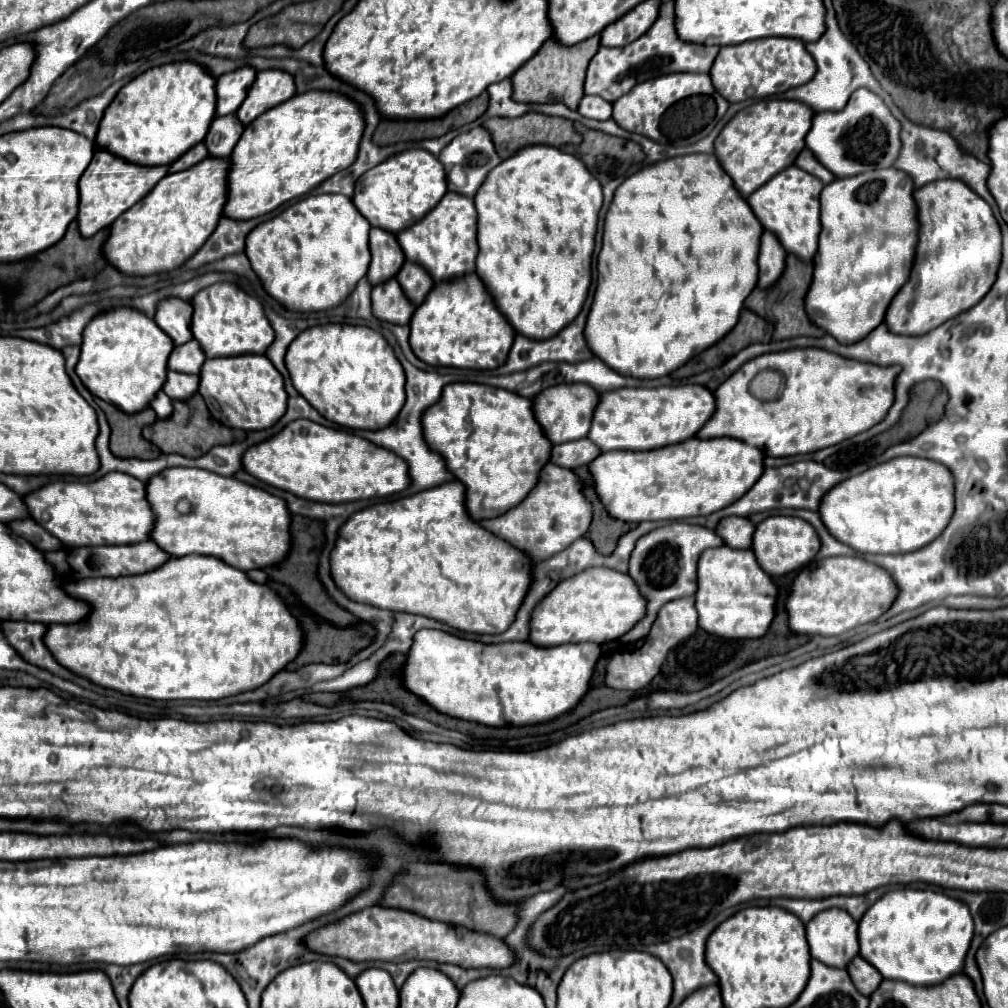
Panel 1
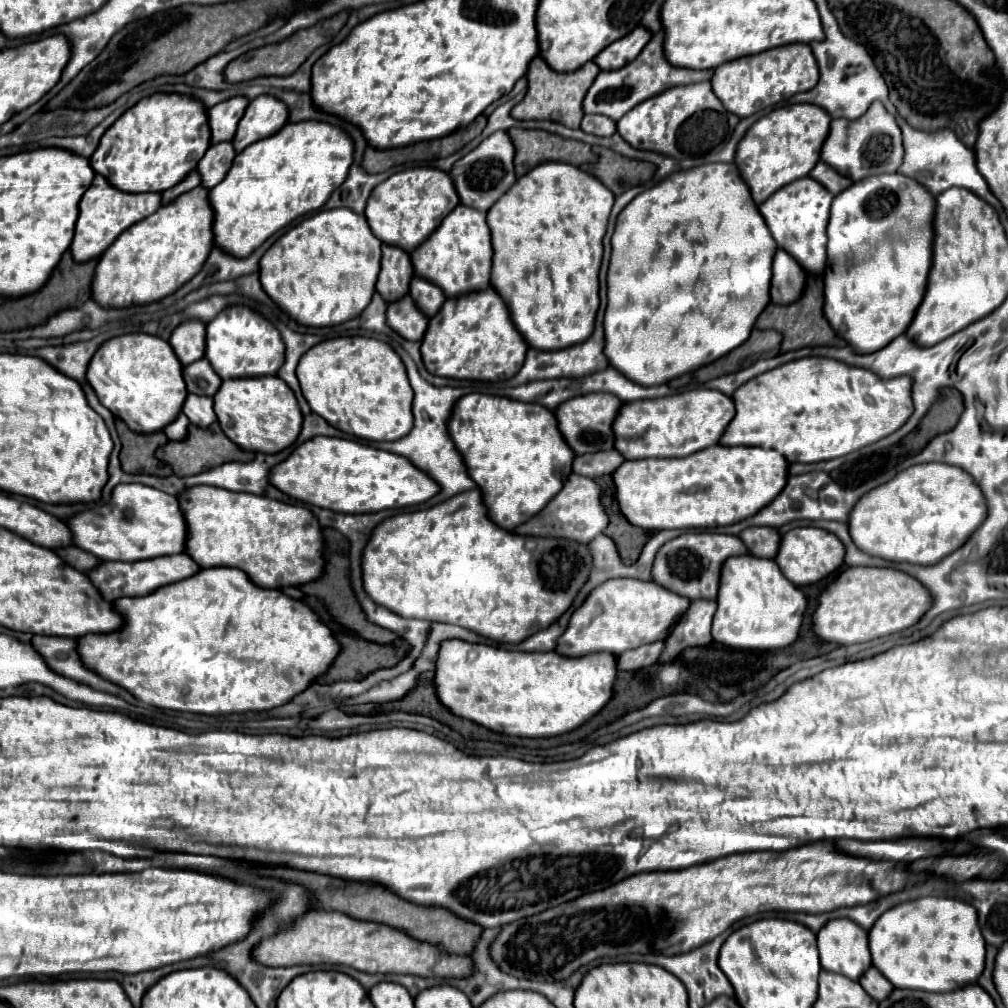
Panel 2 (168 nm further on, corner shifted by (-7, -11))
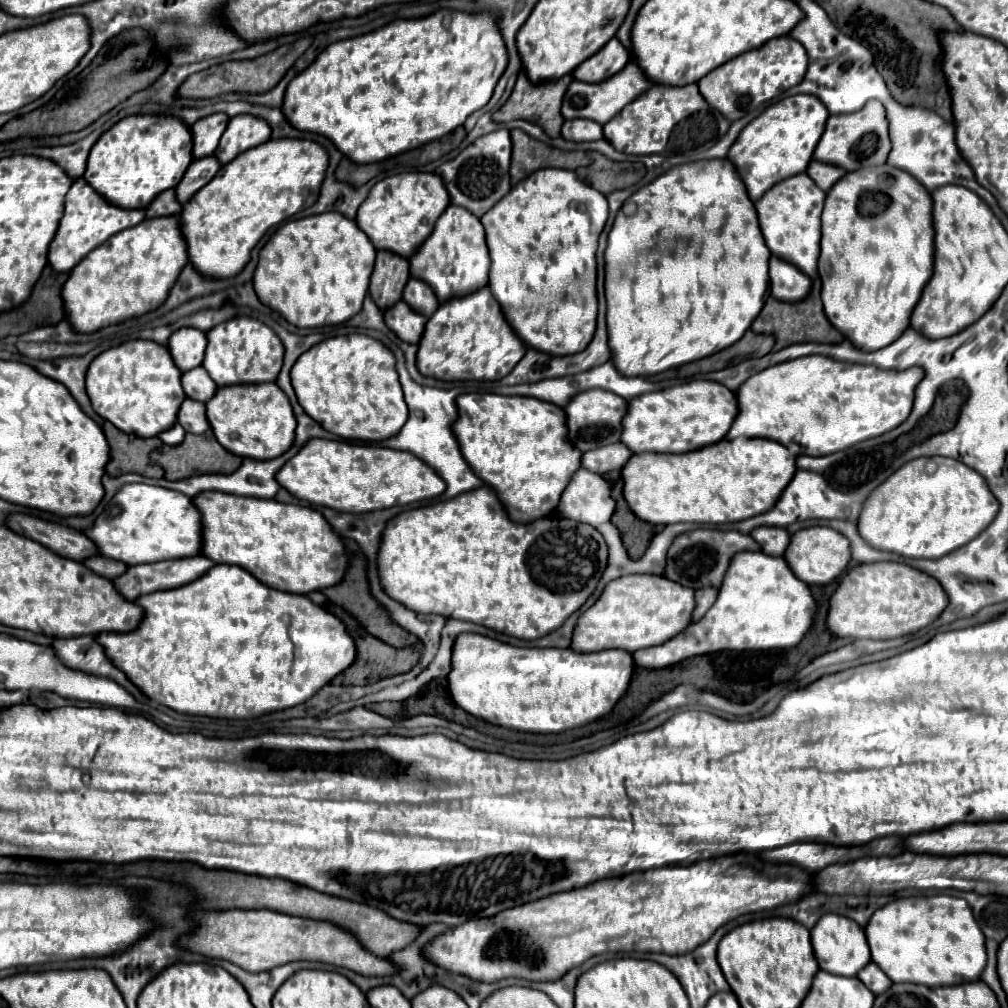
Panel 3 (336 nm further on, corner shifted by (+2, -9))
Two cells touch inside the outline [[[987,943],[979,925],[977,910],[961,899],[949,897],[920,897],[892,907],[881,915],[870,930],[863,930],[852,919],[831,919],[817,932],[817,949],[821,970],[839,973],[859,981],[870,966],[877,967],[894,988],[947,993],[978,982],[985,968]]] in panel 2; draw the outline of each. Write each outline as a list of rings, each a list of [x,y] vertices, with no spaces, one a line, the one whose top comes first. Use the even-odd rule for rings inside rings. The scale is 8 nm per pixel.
[[[920,897],[914,899],[914,901],[905,901],[892,907],[886,913],[881,915],[881,918],[877,920],[877,923],[869,930],[869,948],[871,951],[873,967],[877,967],[882,972],[882,975],[894,985],[894,988],[906,988],[912,990],[929,991],[930,993],[947,993],[951,991],[957,991],[958,988],[965,987],[965,985],[971,985],[971,983],[978,982],[979,976],[985,968],[986,959],[986,947],[987,943],[983,938],[981,927],[979,925],[977,910],[973,905],[969,905],[966,901],[961,899],[954,899],[949,897]]]
[[[847,917],[831,919],[826,923],[826,926],[819,929],[817,932],[817,949],[821,970],[839,973],[854,981],[859,981],[863,973],[870,966],[873,966],[869,948],[869,930],[863,930],[863,927],[854,923],[852,919],[847,919]]]

